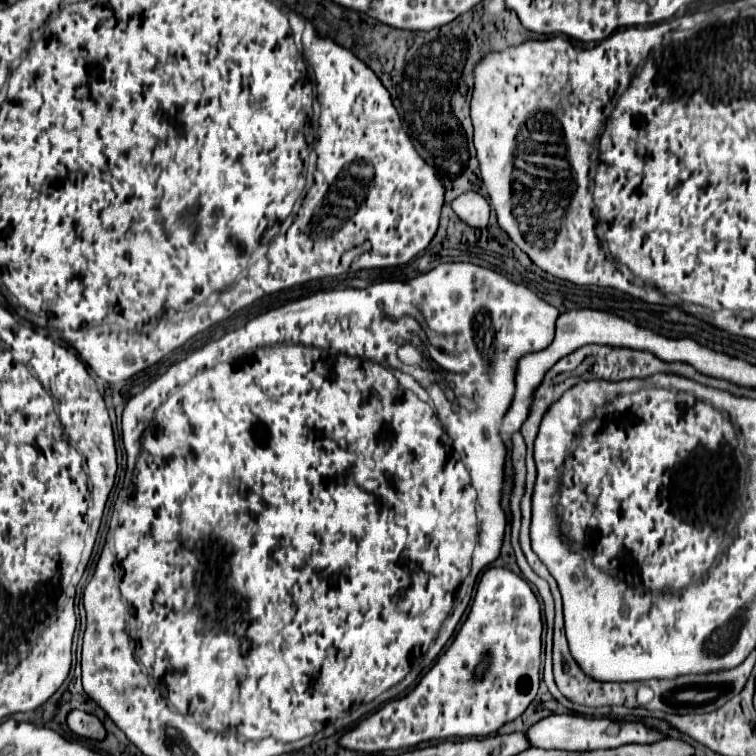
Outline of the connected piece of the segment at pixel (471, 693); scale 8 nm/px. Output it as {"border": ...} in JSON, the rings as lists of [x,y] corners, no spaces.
{"border":[[[488,568],[478,584],[470,614],[458,630],[450,648],[422,676],[412,692],[386,702],[378,712],[358,722],[352,730],[340,736],[338,746],[344,750],[376,754],[382,750],[412,748],[428,740],[474,738],[496,732],[506,722],[518,718],[534,700],[540,684],[540,654],[542,654],[542,620],[540,604],[528,582],[506,568]]]}

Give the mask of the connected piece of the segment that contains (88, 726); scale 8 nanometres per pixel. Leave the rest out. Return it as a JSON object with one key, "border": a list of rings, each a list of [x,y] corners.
{"border":[[[72,710],[66,718],[68,722],[68,728],[78,734],[78,736],[84,736],[84,738],[92,738],[92,740],[102,740],[106,736],[106,730],[102,726],[102,722],[88,714],[88,712],[82,712],[82,710]]]}

